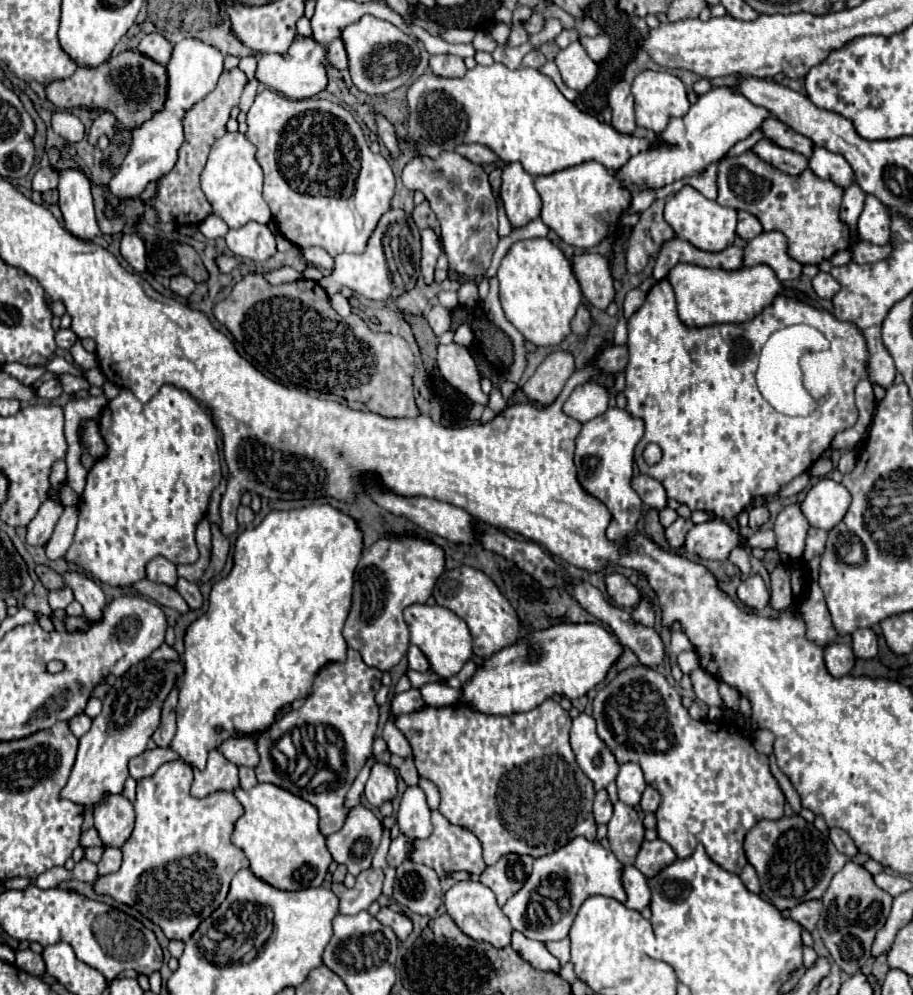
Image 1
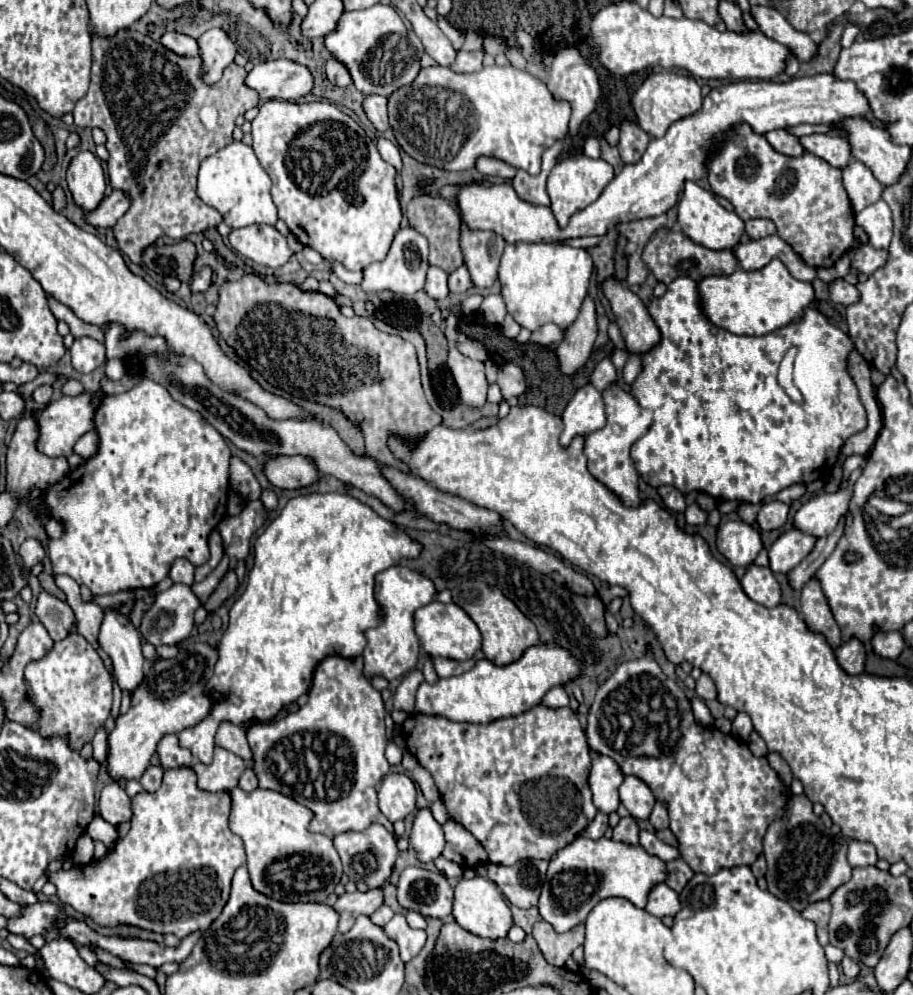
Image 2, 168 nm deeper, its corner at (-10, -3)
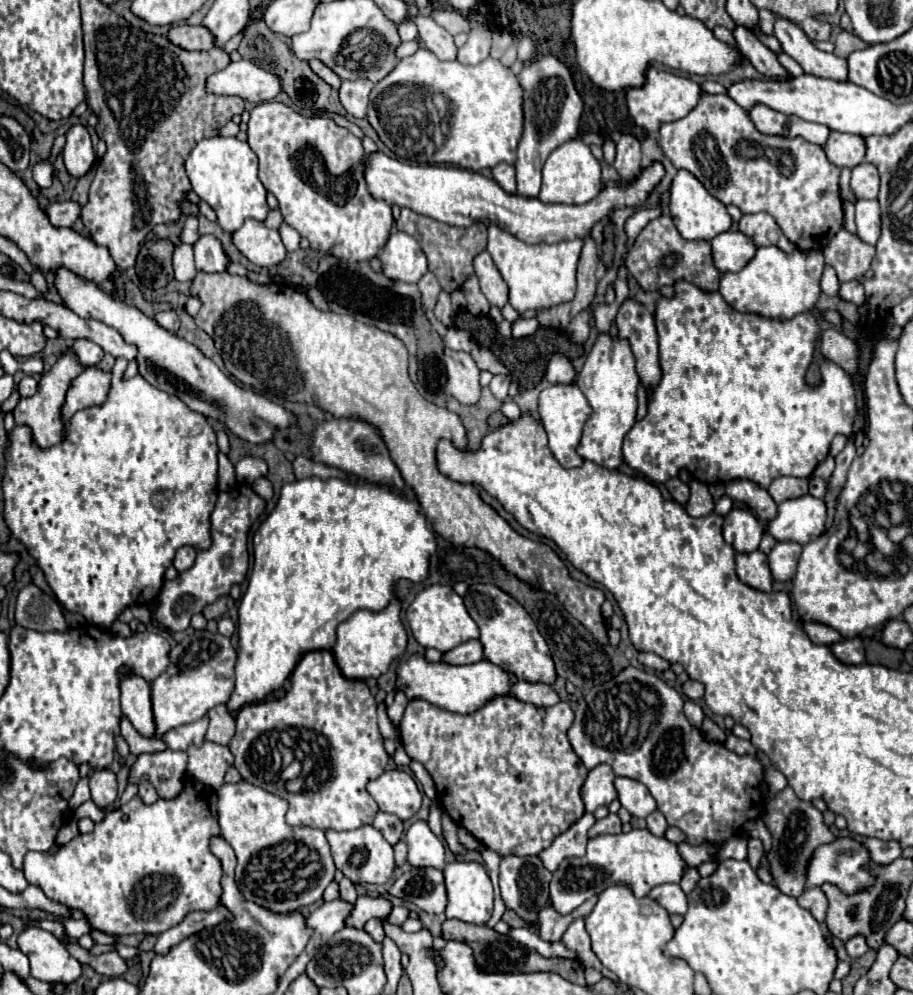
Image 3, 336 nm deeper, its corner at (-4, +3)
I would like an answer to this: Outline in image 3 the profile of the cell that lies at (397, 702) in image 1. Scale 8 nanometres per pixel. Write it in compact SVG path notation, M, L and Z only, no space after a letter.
M412 654L408 660L400 662L396 668L396 688L402 690L410 700L422 698L434 706L440 706L450 712L470 714L476 708L484 706L496 696L506 696L510 692L508 672L496 668L496 664L482 660L478 664L456 666L446 662L428 662L422 654Z

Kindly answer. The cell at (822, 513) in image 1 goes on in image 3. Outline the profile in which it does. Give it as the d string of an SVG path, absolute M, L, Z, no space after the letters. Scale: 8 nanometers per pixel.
M810 494L786 500L778 506L778 514L768 522L768 532L778 542L798 542L808 544L824 532L826 524L826 504Z

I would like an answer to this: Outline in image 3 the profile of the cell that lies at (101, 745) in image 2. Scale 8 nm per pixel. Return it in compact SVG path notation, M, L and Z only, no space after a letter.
M82 778L82 780L78 782L74 794L72 794L72 800L68 800L68 810L70 810L70 812L76 812L76 808L78 808L82 802L86 802L86 800L90 800L90 788L88 788L88 778Z

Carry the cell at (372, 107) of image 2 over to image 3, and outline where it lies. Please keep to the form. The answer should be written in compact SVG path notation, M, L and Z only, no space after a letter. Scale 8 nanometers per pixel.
M344 80L340 86L340 104L354 118L366 118L368 94L374 88L370 80Z

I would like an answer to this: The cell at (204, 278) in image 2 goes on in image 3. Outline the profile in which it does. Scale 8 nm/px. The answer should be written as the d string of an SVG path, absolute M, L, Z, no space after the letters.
M204 234L194 244L194 256L196 256L196 268L202 272L226 272L230 260L220 244L218 238Z

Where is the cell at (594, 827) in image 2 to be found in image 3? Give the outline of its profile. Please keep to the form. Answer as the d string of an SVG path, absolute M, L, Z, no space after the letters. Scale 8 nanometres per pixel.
M584 814L574 826L568 828L568 832L560 834L544 852L538 854L542 864L554 872L560 866L560 860L564 858L578 858L584 856L586 852L586 842L588 842L588 828L594 824L592 814Z

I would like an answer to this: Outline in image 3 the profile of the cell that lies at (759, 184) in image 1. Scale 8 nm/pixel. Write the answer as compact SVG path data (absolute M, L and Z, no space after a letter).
M702 92L698 106L686 118L660 126L658 146L662 148L664 156L674 164L674 168L690 170L704 184L704 188L722 204L734 204L742 210L742 214L768 212L782 228L786 238L794 242L800 250L824 248L828 240L844 226L842 198L838 190L840 168L828 162L824 150L816 144L806 142L800 136L786 138L758 132L748 114L724 94Z

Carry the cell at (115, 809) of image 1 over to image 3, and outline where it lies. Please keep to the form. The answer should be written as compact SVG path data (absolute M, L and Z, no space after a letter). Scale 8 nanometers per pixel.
M94 770L90 774L90 792L92 800L98 808L108 808L118 798L118 784L116 774L112 770Z

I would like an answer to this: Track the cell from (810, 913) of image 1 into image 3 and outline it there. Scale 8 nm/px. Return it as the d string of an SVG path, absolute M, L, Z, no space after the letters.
M820 888L804 890L802 896L798 898L798 904L802 908L806 908L818 922L824 922L826 910L828 910L828 900L826 900L826 896L824 896L824 892Z

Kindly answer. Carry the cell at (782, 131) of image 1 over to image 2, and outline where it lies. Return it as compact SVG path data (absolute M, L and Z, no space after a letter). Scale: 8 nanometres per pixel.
M810 134L800 138L802 148L822 160L826 160L830 166L842 168L852 160L850 146L844 138L828 136L828 134Z

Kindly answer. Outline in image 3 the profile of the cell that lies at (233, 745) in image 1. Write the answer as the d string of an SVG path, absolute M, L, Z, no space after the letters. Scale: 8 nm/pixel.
M218 704L216 708L208 710L208 732L206 732L206 740L216 742L216 744L228 744L230 738L234 736L236 724L234 724L234 716L228 712L226 704Z

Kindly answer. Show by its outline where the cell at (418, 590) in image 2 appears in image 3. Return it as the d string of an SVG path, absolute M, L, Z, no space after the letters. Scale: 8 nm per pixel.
M392 600L390 606L378 614L368 610L358 610L348 620L344 620L338 626L332 654L346 678L366 680L366 678L378 678L386 674L392 660L406 650L406 642L408 642L406 630L400 622L400 602Z

